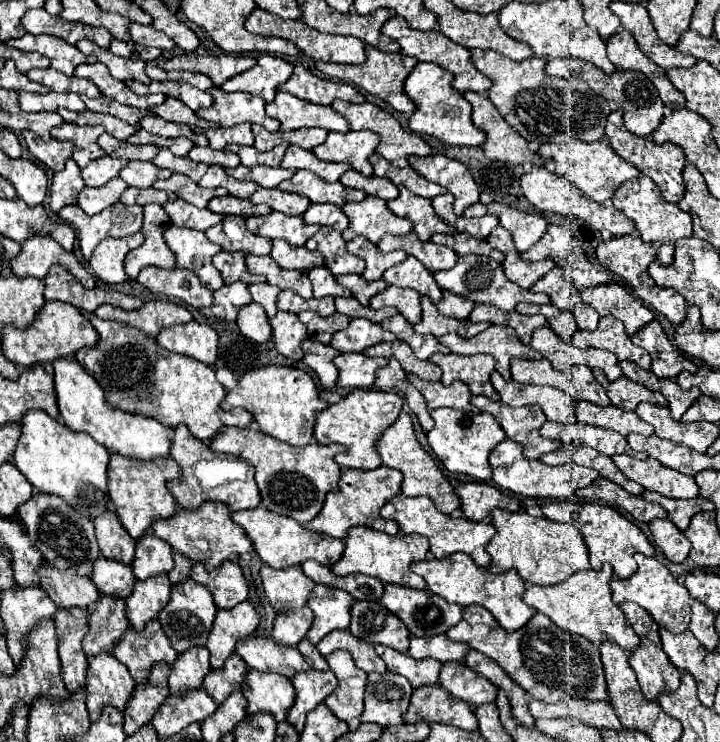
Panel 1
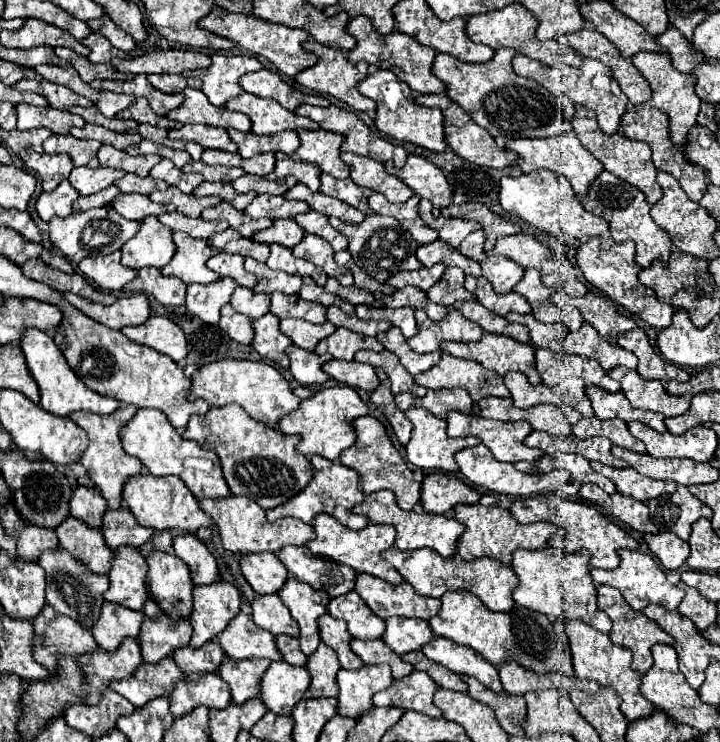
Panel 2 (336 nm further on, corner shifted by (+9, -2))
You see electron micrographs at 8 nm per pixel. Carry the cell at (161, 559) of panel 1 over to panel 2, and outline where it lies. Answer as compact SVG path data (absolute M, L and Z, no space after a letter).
M127 507L107 509L103 515L101 533L111 551L117 551L121 545L143 545L155 531L151 527L143 527L137 523L135 515Z

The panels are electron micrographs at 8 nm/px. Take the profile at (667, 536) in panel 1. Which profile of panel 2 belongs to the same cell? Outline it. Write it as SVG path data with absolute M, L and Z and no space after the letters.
M663 531L657 535L643 537L651 549L651 553L661 561L665 569L679 569L689 557L689 543L675 537L671 531Z

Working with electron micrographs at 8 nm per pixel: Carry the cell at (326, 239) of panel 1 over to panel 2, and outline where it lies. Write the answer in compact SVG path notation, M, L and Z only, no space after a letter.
M305 235L301 239L301 243L297 247L293 247L293 255L305 261L315 263L317 267L325 269L325 273L329 277L335 277L341 285L353 285L353 277L349 269L343 269L339 265L335 265L333 261L333 249L329 245L329 241L317 237L317 235Z

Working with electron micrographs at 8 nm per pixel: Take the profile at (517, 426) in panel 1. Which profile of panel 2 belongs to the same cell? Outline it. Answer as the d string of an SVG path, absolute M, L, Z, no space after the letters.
M463 413L447 415L447 435L449 437L479 437L483 445L487 445L497 461L537 461L543 457L541 449L527 449L523 439L531 433L531 425L527 421L517 423L501 423L483 417L467 417Z

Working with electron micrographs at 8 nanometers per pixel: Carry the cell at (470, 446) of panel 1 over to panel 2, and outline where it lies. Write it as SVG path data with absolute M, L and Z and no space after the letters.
M409 409L405 411L405 417L413 423L413 433L411 433L411 441L405 445L407 451L407 461L413 463L415 467L421 469L437 469L437 471L447 471L447 473L455 473L457 465L453 455L465 447L475 447L481 441L477 437L463 437L463 439L451 439L447 437L447 423L443 419L433 417L431 413L423 411L423 409Z

